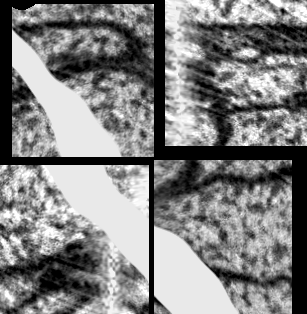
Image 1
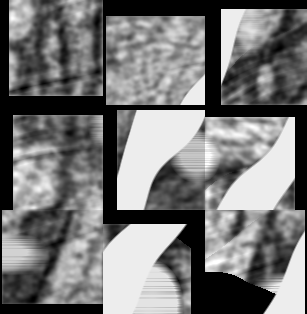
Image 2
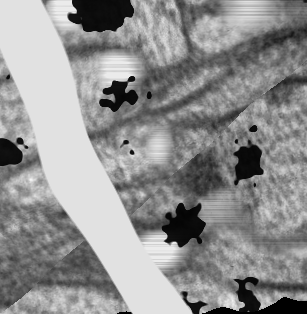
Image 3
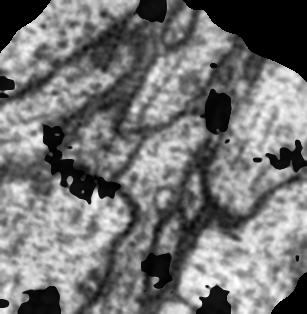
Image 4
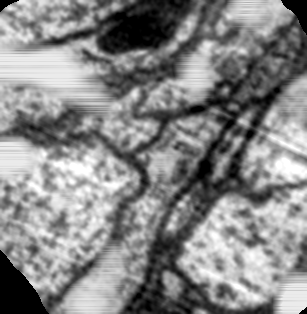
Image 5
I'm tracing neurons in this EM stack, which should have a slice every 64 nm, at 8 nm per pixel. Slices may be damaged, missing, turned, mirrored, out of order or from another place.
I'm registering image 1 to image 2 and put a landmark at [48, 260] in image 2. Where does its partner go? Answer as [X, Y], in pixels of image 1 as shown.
[265, 31]

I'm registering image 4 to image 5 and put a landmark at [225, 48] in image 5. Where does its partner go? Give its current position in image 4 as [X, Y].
[181, 67]

